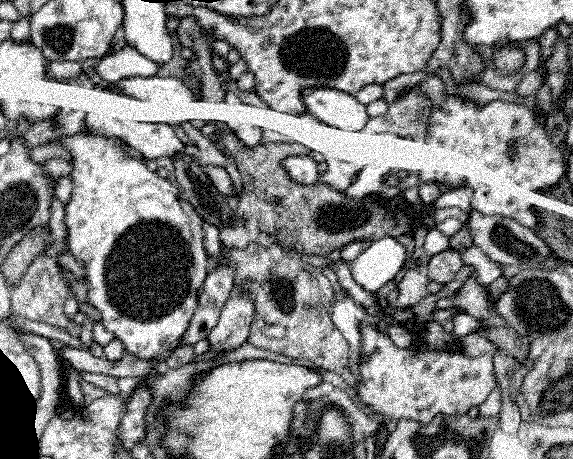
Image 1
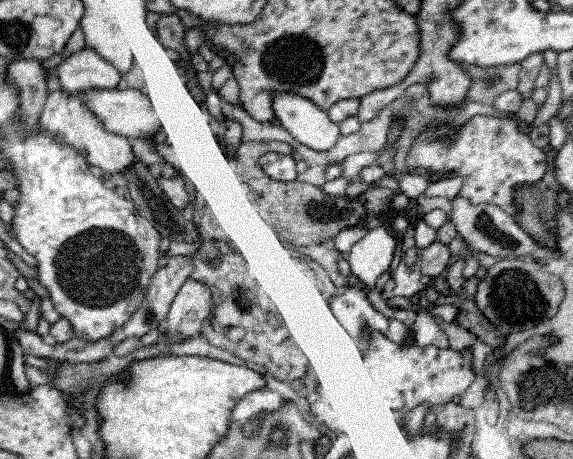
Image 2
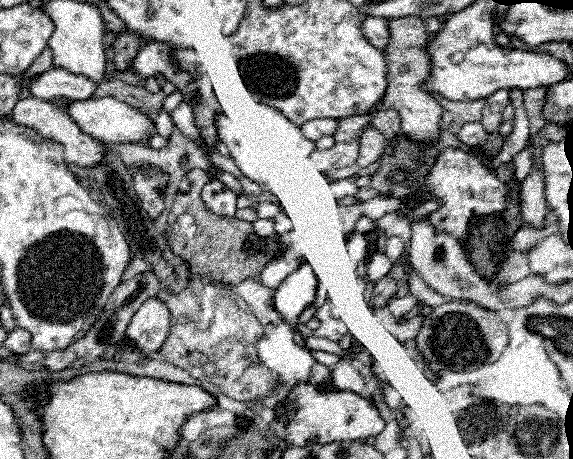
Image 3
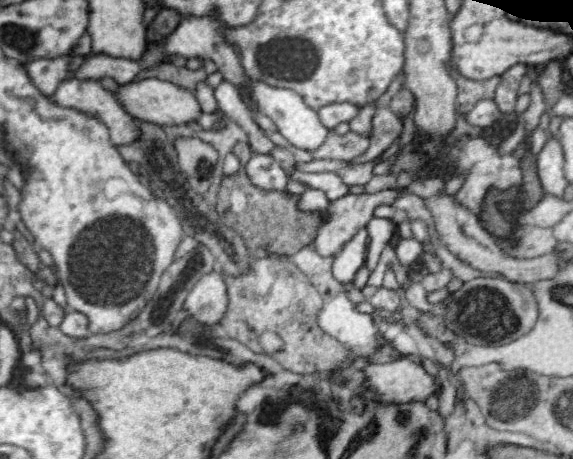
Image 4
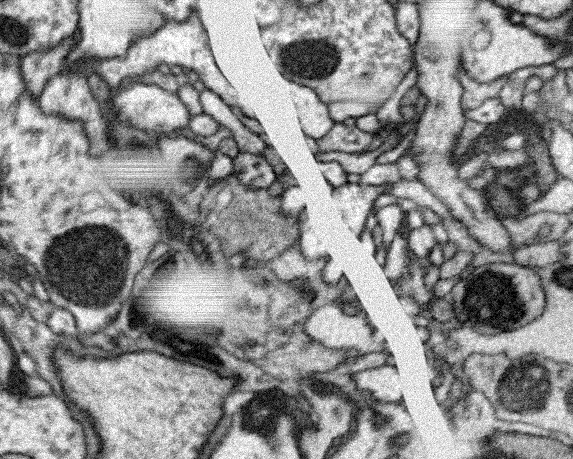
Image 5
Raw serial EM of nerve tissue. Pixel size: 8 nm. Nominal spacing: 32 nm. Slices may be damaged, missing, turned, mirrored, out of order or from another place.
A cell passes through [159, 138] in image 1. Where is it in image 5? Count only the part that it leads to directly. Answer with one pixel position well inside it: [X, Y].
[70, 94]

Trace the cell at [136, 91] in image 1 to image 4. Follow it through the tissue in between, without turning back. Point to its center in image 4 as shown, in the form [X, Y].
[156, 101]

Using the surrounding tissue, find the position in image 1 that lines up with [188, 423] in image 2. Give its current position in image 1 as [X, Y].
[242, 427]

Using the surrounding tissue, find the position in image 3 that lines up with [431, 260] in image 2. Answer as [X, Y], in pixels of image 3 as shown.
[379, 293]

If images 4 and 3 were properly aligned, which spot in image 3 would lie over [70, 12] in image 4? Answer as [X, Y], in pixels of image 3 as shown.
[32, 27]

